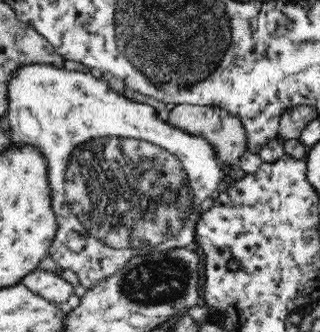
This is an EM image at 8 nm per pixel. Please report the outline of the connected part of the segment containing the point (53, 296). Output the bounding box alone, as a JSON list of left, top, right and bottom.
[20,270,72,305]

